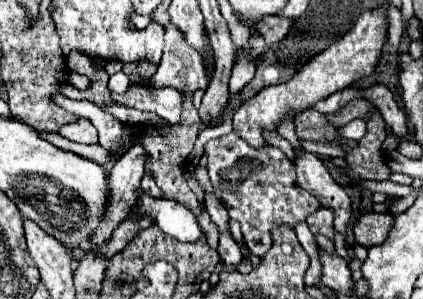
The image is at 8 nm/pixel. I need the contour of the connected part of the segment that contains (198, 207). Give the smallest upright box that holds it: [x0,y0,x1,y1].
[115,92,203,216]

